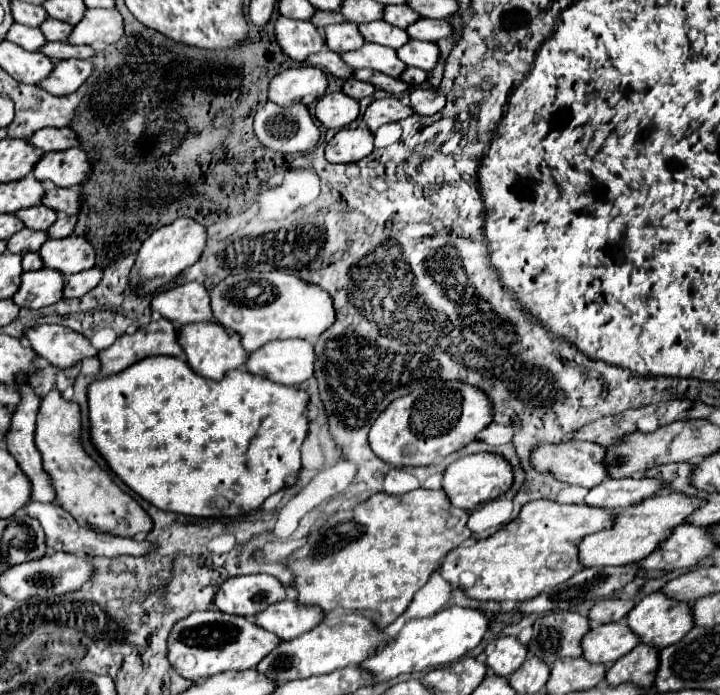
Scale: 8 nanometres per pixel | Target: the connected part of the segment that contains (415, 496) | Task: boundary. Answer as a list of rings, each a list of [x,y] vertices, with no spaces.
[[[412,490],[402,496],[372,494],[368,500],[360,502],[352,510],[340,510],[328,518],[328,522],[308,534],[306,544],[296,548],[286,566],[292,572],[290,586],[296,588],[296,604],[300,606],[318,606],[328,614],[334,608],[344,608],[352,612],[370,614],[378,630],[392,624],[398,616],[406,612],[414,594],[428,582],[436,564],[444,556],[470,538],[466,528],[468,512],[452,508],[442,490]]]

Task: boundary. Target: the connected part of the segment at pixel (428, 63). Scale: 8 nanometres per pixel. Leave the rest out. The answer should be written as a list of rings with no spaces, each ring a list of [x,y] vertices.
[[[410,40],[408,44],[404,44],[398,50],[398,58],[406,64],[406,66],[416,66],[422,70],[432,72],[434,66],[440,60],[440,50],[436,44],[432,42],[420,42],[420,40]]]

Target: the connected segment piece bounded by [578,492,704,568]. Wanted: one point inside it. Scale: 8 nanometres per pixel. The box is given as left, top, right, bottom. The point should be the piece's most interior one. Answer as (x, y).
(638, 529)

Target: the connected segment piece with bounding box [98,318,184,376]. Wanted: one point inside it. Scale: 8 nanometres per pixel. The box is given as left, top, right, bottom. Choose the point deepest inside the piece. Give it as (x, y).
(159, 338)

